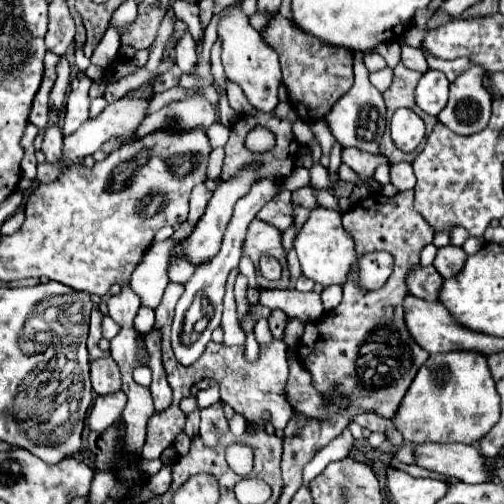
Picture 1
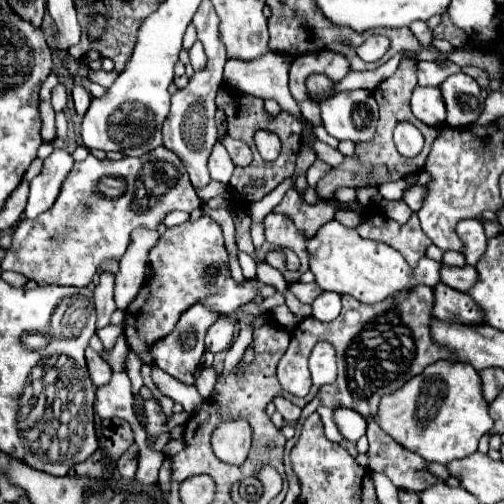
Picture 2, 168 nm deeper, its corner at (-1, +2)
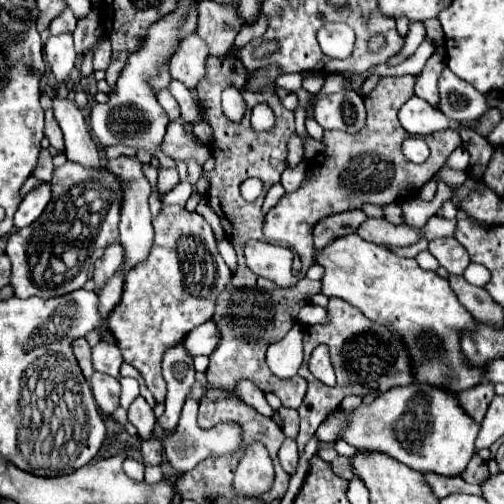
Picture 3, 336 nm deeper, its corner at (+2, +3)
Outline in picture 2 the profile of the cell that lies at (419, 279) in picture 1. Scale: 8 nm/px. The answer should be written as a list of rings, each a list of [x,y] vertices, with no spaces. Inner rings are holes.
[[[439,283],[435,289],[433,315],[445,323],[485,323],[481,307],[477,307],[477,303],[469,299],[469,295],[457,293],[443,283]]]

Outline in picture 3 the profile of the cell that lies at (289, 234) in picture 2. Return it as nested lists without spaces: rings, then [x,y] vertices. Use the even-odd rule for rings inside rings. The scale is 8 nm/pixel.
[[[412,74],[380,78],[376,88],[364,98],[368,112],[366,126],[358,134],[346,134],[334,130],[324,132],[326,150],[308,162],[304,184],[296,192],[284,194],[280,202],[266,214],[264,220],[266,240],[282,240],[286,244],[292,244],[292,248],[302,258],[302,272],[298,274],[298,278],[304,278],[306,270],[314,264],[316,250],[310,242],[310,226],[314,226],[314,222],[338,210],[360,208],[366,202],[384,206],[390,202],[416,196],[418,190],[440,170],[450,152],[462,146],[460,130],[448,128],[422,136],[422,140],[426,140],[430,148],[430,158],[424,164],[412,164],[404,158],[400,144],[410,134],[406,134],[406,130],[400,126],[398,110],[402,102],[414,96],[414,82],[416,76]]]

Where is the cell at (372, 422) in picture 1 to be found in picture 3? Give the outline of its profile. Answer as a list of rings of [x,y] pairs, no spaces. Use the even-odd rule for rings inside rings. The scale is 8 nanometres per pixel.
[[[422,474],[422,476],[438,498],[444,498],[454,492],[468,492],[480,496],[480,486],[468,484],[462,476],[442,476],[442,474]]]

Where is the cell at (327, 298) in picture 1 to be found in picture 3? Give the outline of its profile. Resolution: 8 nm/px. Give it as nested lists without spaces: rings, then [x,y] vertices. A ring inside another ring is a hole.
[[[306,304],[300,308],[300,314],[298,314],[300,322],[306,324],[306,326],[314,326],[314,324],[326,324],[328,322],[328,308],[324,306],[316,306],[316,304]]]

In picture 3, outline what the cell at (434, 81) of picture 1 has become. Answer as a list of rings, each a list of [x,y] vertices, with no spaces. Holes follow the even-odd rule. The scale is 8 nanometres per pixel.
[[[412,96],[398,112],[400,124],[404,130],[408,130],[410,134],[422,136],[422,134],[430,134],[436,130],[446,130],[450,126],[458,128],[458,122],[446,118],[438,108],[434,108],[430,102]]]

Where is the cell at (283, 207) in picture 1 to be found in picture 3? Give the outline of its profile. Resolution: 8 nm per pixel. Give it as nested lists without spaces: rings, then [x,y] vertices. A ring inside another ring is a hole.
[[[346,210],[346,212],[330,214],[314,224],[312,242],[320,250],[330,238],[338,238],[342,234],[352,234],[364,220],[366,220],[366,214],[362,210]]]

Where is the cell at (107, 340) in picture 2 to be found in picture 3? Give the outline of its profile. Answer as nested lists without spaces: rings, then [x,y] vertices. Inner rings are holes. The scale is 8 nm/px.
[[[98,342],[92,348],[92,362],[94,362],[94,368],[98,372],[106,372],[110,376],[118,376],[120,364],[122,364],[122,356],[120,356],[118,346],[112,346],[112,344],[106,344],[106,342]]]

